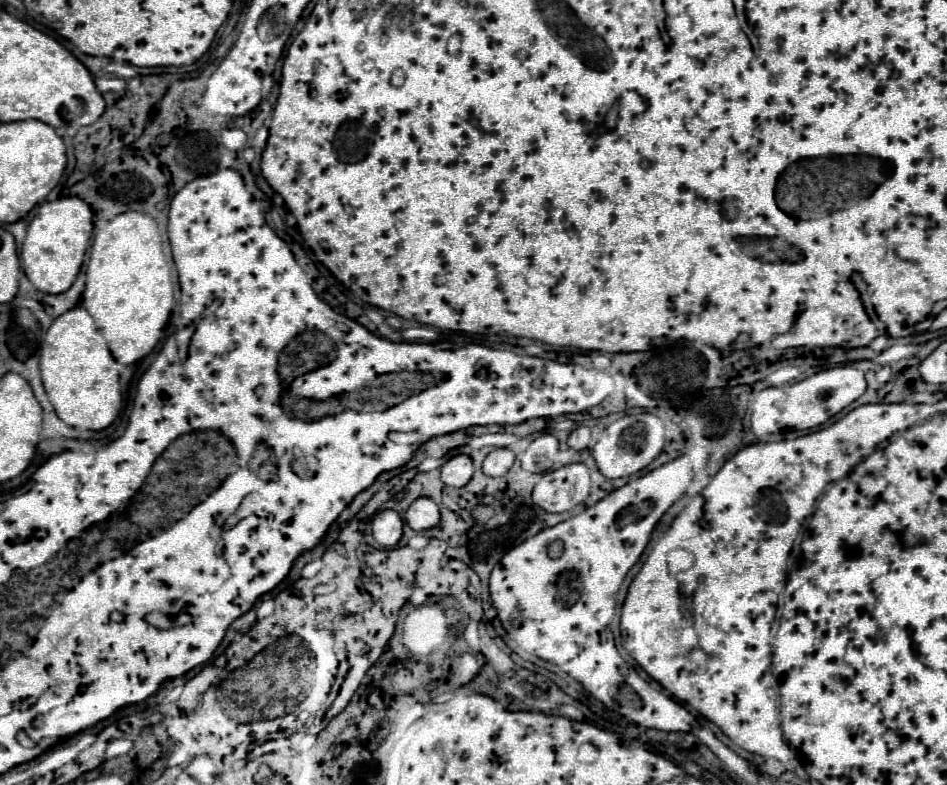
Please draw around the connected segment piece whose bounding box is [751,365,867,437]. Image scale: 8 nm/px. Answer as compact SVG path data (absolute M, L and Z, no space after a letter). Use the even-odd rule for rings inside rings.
M841 365L831 367L813 373L811 377L805 377L801 381L779 385L779 387L767 387L759 391L751 403L753 409L753 429L757 435L767 435L771 431L779 431L783 427L797 427L797 429L813 429L821 423L825 423L831 415L837 415L847 405L851 405L855 399L859 399L867 391L867 379L861 369L855 369L853 365Z

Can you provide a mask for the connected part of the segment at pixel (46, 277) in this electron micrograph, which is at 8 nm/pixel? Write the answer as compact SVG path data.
M59 197L41 203L21 245L21 265L31 283L45 293L61 293L69 289L83 265L91 231L93 213L79 197Z

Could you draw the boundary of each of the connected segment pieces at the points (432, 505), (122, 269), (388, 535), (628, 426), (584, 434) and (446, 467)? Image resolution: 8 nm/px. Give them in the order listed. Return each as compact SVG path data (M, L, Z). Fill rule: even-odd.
M427 495L417 497L417 499L409 505L409 509L407 509L407 513L405 513L407 523L409 523L415 531L435 527L435 525L439 523L439 517L441 517L441 515L439 515L437 503L435 503L431 497L427 497Z
M139 211L115 215L97 229L86 263L80 271L85 275L81 305L95 319L111 353L121 363L145 357L164 338L164 328L175 305L157 221Z
M379 509L373 515L371 521L371 529L373 529L373 537L379 545L383 547L393 547L397 545L397 541L401 539L403 533L403 523L397 515L397 511L393 509Z
M641 411L641 413L629 413L623 415L621 419L613 421L599 437L595 449L593 449L593 457L597 461L599 471L609 477L625 477L625 475L633 475L637 471L641 471L645 465L649 465L663 449L663 441L665 441L665 423L649 413L649 411Z
M579 425L577 429L571 431L571 435L569 435L569 445L571 445L573 449L585 449L587 443L589 443L589 439L591 439L589 429L587 429L585 425Z
M465 453L449 457L441 467L441 479L449 487L461 487L473 477L473 459Z

